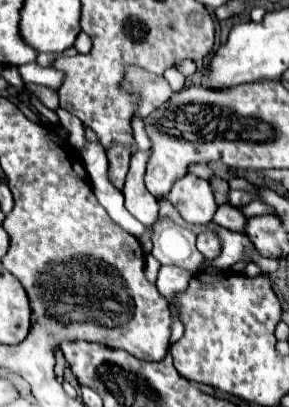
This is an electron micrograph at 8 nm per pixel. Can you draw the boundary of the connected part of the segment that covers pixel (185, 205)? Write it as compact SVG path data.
M188 174L174 184L172 192L168 194L168 200L178 208L182 218L192 224L210 222L218 208L210 182L194 174Z

